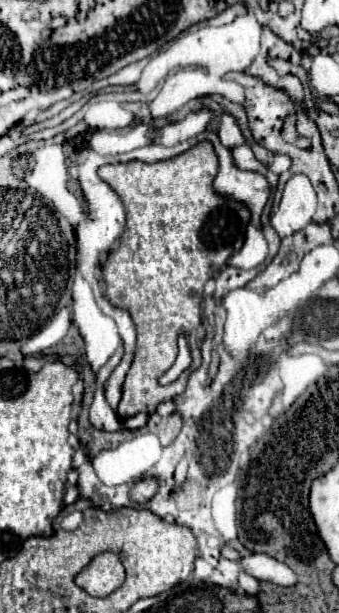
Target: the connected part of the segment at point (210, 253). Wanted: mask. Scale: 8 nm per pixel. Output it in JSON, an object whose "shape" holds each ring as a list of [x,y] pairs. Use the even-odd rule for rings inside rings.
{"shape":[[[200,141],[174,159],[156,163],[128,161],[98,169],[98,175],[120,195],[126,207],[126,229],[118,249],[102,265],[102,281],[110,303],[128,309],[138,329],[134,361],[118,405],[122,419],[140,411],[152,413],[158,403],[180,395],[190,373],[202,363],[196,333],[202,325],[200,301],[204,283],[244,245],[250,223],[250,209],[244,203],[214,191],[212,181],[216,173],[218,157],[210,141]],[[182,333],[192,349],[192,367],[174,383],[162,387],[158,377],[172,367],[176,339]]]}

